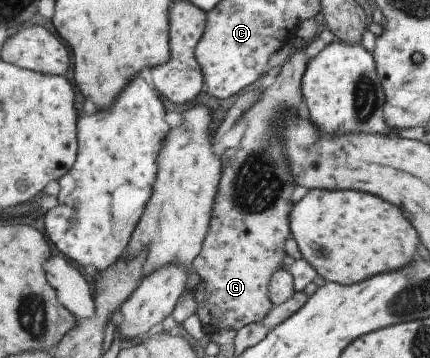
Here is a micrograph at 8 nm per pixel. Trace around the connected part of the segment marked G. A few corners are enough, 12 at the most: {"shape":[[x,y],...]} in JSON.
{"shape":[[305,48],[242,116],[193,290],[203,332],[274,308],[293,238],[284,117]]}

